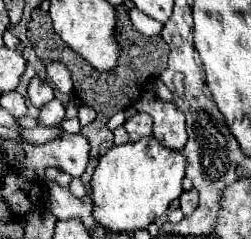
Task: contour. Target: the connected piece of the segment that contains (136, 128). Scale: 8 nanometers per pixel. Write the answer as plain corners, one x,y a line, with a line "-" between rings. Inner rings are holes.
136,113
134,117
130,117
126,123
124,123
128,135
130,135
130,141
140,141
142,137
150,137
152,135
152,117
146,115
146,113

